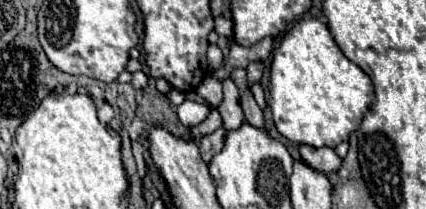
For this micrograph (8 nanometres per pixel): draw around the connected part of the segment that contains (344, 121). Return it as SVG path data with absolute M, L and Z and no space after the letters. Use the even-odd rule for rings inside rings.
M314 17L300 19L274 51L270 95L270 109L278 131L294 143L312 147L336 147L348 141L376 99L370 77L344 57L328 25Z

